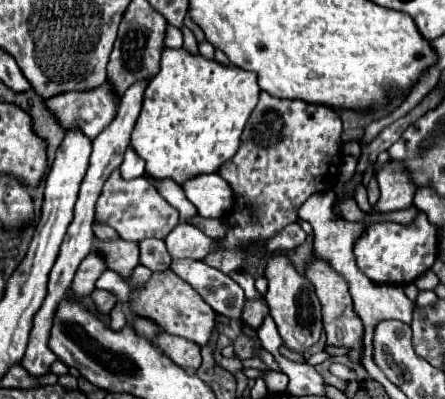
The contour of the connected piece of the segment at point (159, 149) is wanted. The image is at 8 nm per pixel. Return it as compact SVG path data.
M165 48L161 70L145 90L143 108L131 134L131 146L147 162L145 172L153 178L173 178L177 184L197 174L217 172L237 152L239 136L259 92L255 72L223 66L185 48Z

